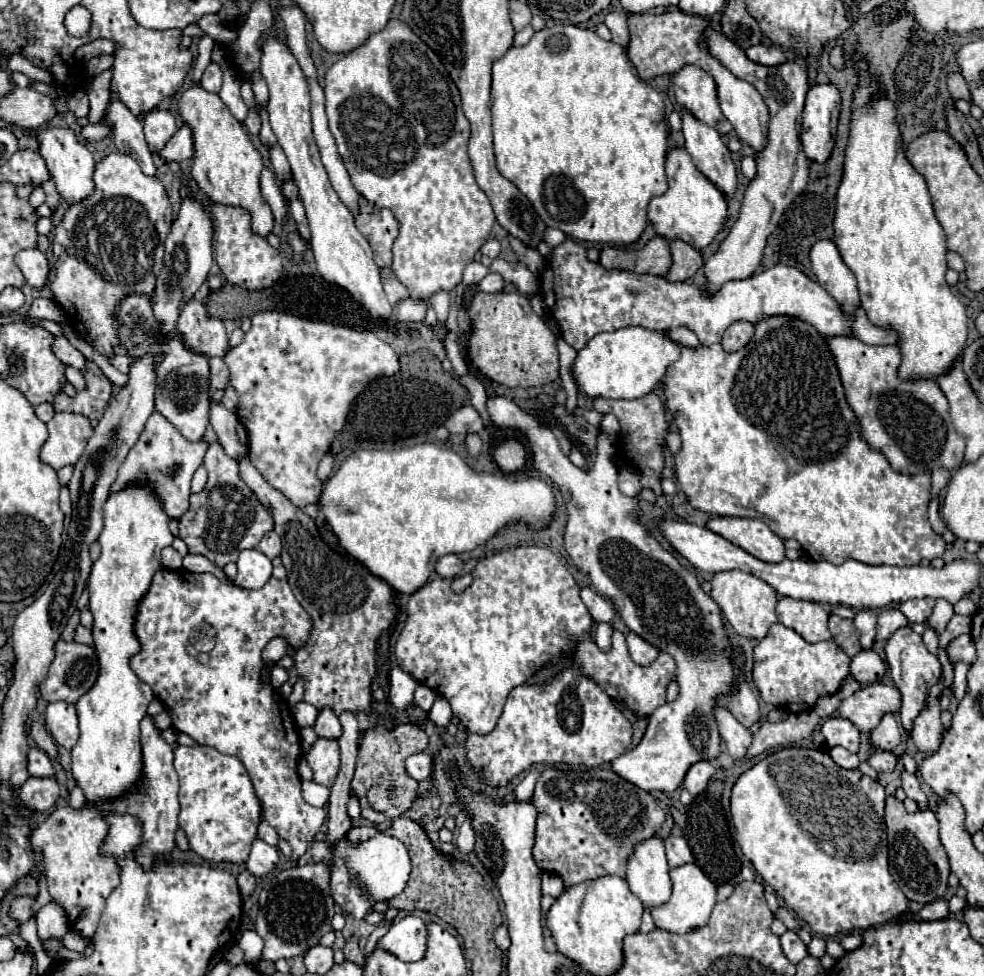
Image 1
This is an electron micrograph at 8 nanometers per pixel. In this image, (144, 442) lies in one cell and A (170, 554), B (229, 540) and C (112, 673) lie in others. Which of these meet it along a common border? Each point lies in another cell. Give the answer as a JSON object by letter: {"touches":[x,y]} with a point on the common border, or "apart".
{"A":"apart","B":{"touches":[186,507]},"C":{"touches":[153,489]}}

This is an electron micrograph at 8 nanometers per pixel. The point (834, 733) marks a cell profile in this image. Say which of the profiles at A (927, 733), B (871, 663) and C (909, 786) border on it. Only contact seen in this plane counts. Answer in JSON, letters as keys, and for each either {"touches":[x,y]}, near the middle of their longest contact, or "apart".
{"A":"apart","B":"apart","C":"apart"}

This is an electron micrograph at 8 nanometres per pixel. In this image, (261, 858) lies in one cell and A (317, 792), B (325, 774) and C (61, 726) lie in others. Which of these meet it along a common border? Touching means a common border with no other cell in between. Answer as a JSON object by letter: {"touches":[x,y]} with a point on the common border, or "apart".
{"A":"apart","B":"apart","C":"apart"}

